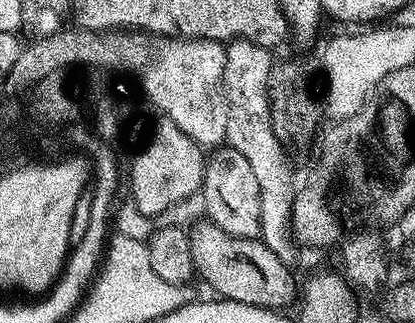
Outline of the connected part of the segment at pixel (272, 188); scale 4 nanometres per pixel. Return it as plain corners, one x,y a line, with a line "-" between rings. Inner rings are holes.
242,38
225,43
225,47
224,89
226,99
230,101
226,142
233,150
247,157
248,164
256,175
256,184
260,184
260,240
268,248
272,248
272,252
276,252
282,262
290,264
298,254
294,247
296,234
291,225
296,209
296,181
294,182
294,170
290,167
290,158
286,155
289,154
287,147
280,144
272,128
268,80
275,59
270,58
271,51
267,47
255,42
245,42

